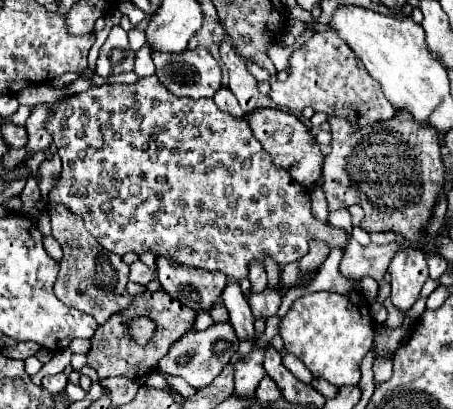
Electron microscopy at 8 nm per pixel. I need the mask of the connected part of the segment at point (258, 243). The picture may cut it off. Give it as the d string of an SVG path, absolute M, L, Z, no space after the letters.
M157 76L139 78L135 84L103 84L89 88L83 94L75 94L59 102L55 112L47 118L45 130L53 136L53 144L59 150L59 156L63 160L63 172L55 188L49 192L49 204L61 204L67 206L67 210L75 216L81 216L85 222L85 228L95 236L95 240L109 252L123 256L127 252L133 252L137 256L145 252L153 252L155 256L165 256L167 260L173 260L175 264L191 266L191 268L203 268L207 272L221 272L227 278L243 280L249 276L249 264L253 260L265 262L265 258L271 258L275 264L285 266L289 262L301 260L309 252L311 240L325 242L331 250L333 248L345 248L349 234L341 228L335 228L327 222L321 222L311 212L311 196L309 190L301 184L297 184L291 174L285 168L277 168L271 160L271 156L263 150L259 140L253 136L253 130L249 128L245 118L235 118L233 114L221 112L213 98L177 98L157 80Z

